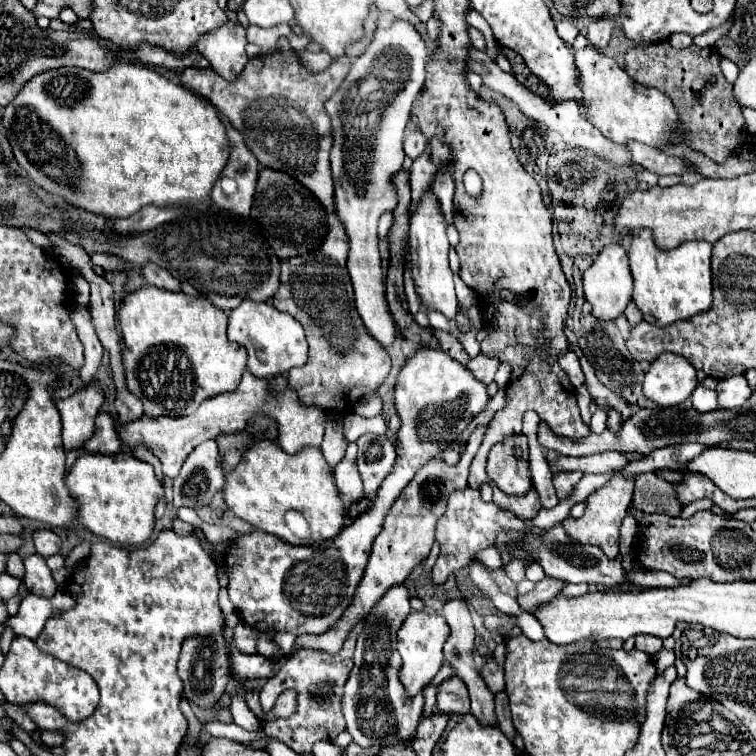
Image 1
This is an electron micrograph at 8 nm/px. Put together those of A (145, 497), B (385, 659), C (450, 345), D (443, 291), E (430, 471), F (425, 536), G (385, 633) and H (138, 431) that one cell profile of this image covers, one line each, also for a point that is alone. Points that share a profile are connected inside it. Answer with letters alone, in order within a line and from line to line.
A
B G
C
D
E F
H

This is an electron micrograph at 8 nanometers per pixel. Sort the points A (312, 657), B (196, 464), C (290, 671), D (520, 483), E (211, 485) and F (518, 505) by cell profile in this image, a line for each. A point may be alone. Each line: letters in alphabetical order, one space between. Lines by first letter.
A C
B E
D
F

